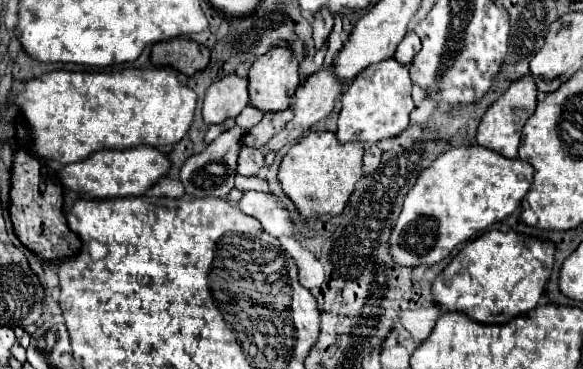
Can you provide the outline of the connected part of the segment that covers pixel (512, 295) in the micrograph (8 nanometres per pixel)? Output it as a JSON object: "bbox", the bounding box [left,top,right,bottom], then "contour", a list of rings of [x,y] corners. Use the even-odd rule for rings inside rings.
{"bbox":[432,229,554,325],"contour":[[[494,229],[494,231],[480,235],[478,239],[470,241],[450,261],[450,265],[432,283],[432,297],[434,297],[434,303],[442,309],[442,313],[460,311],[460,313],[466,313],[468,317],[472,317],[472,321],[476,321],[476,323],[502,325],[538,305],[538,299],[542,297],[546,281],[552,273],[552,265],[554,265],[554,245],[552,243],[522,237],[514,231],[502,233],[502,231]]]}

